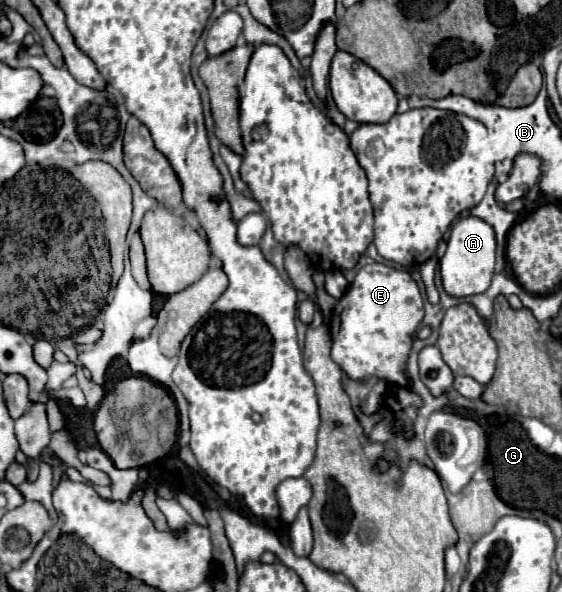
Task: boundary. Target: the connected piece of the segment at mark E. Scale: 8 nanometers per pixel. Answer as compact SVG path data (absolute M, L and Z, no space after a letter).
M382 263L364 265L334 307L330 319L332 359L354 381L378 377L390 385L404 387L408 383L404 373L408 353L422 317L422 295L410 272Z

